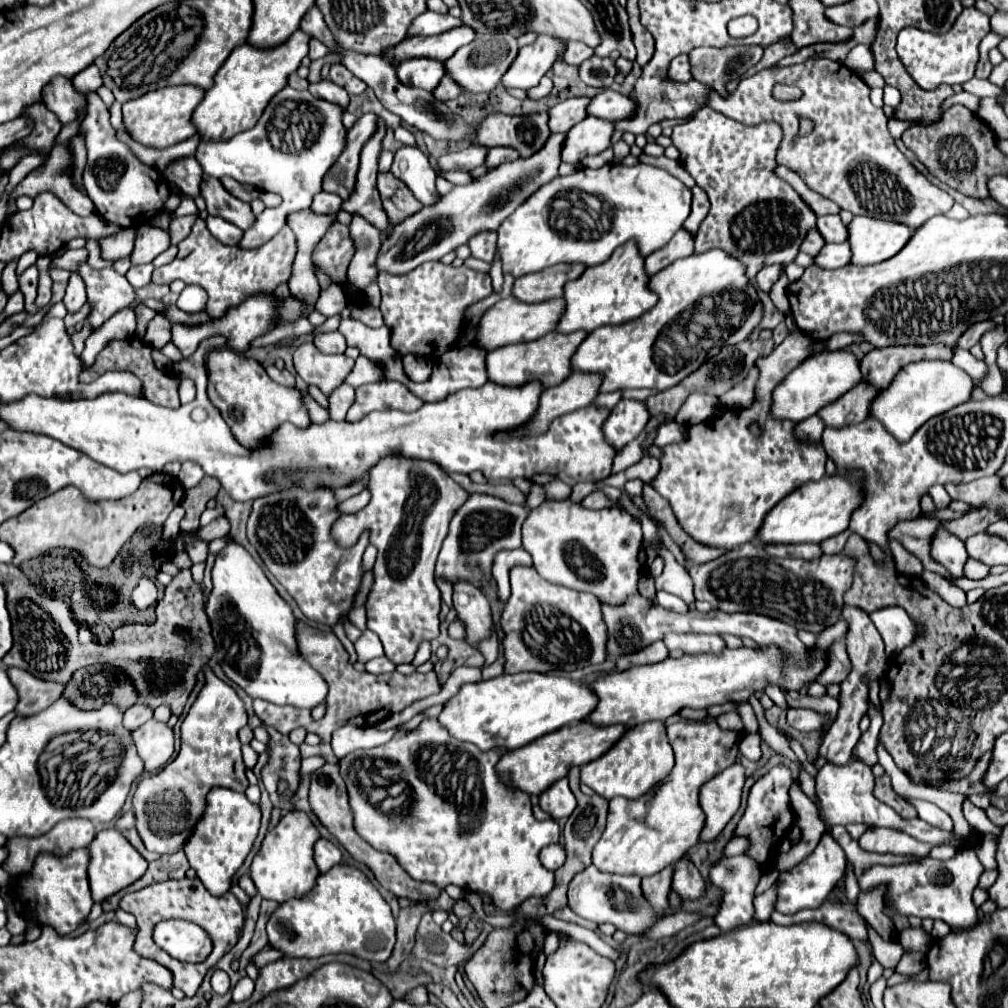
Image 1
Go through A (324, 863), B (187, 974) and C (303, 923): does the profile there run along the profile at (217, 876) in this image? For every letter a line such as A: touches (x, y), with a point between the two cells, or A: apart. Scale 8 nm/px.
A: apart
B: touches (208, 890)
C: apart

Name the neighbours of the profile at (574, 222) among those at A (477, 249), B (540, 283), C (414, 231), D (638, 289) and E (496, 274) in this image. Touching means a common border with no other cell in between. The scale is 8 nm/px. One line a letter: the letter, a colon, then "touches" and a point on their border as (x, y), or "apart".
A: touches (495, 243)
B: touches (551, 266)
C: touches (524, 201)
D: touches (616, 249)
E: touches (500, 262)

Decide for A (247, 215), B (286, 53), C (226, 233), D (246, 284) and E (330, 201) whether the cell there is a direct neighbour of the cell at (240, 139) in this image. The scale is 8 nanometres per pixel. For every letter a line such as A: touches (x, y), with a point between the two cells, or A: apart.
A: touches (211, 176)
B: touches (247, 128)
C: touches (241, 238)
D: touches (263, 242)
E: touches (314, 197)

